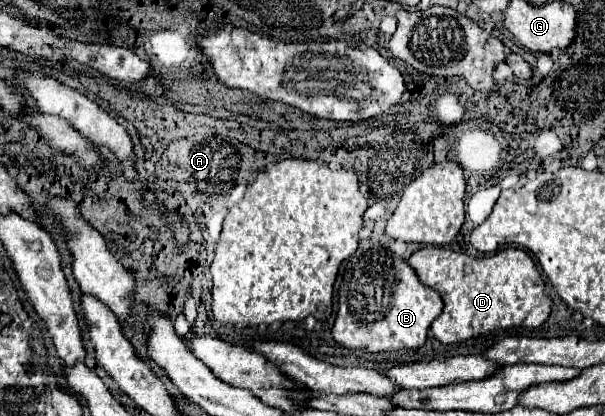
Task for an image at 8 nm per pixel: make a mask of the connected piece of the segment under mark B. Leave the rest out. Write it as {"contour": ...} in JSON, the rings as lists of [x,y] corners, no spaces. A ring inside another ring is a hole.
{"contour":[[[362,237],[356,253],[344,261],[332,337],[338,345],[366,349],[370,353],[416,349],[424,345],[428,327],[436,315],[442,313],[442,307],[440,295],[432,287],[420,283],[414,269],[402,257],[384,249],[380,253],[380,239]],[[390,281],[396,281],[392,297]]]}

